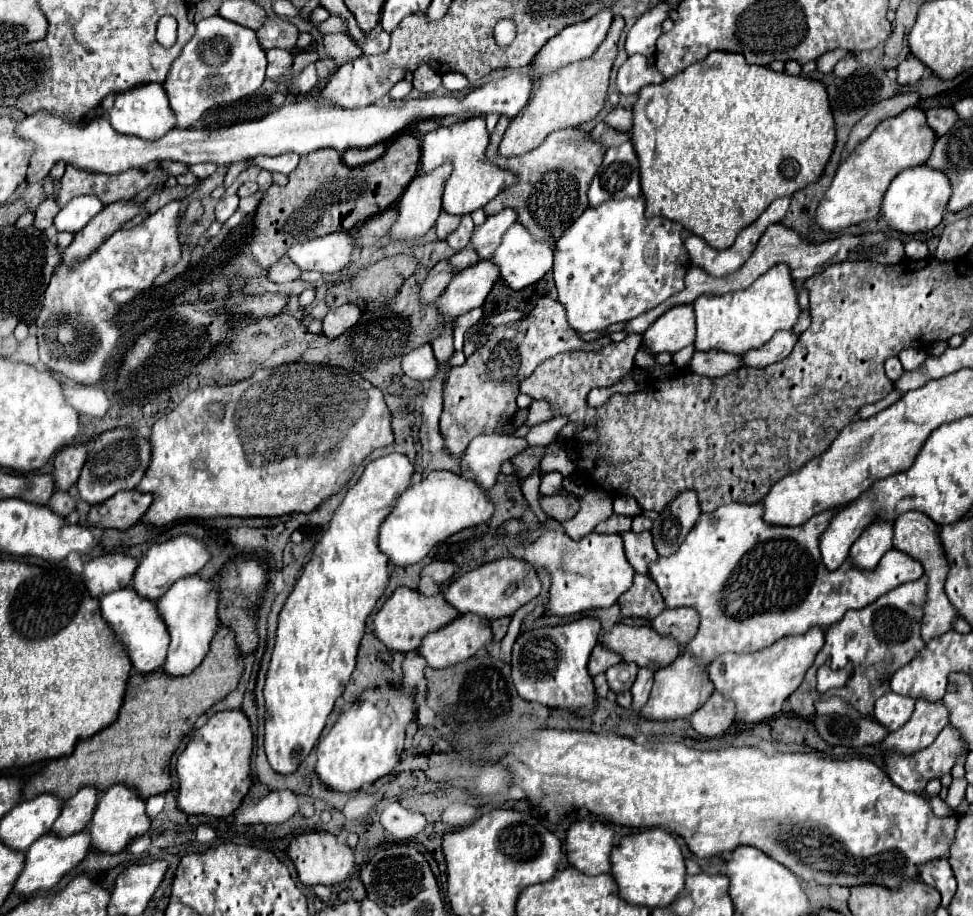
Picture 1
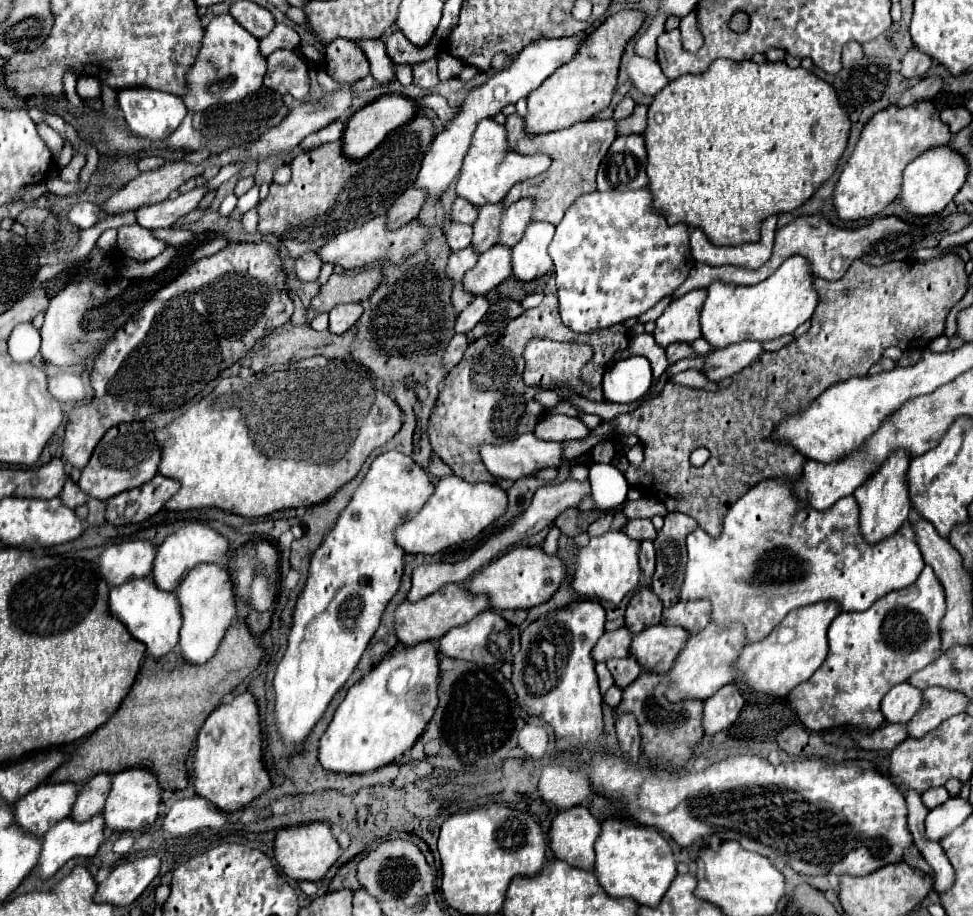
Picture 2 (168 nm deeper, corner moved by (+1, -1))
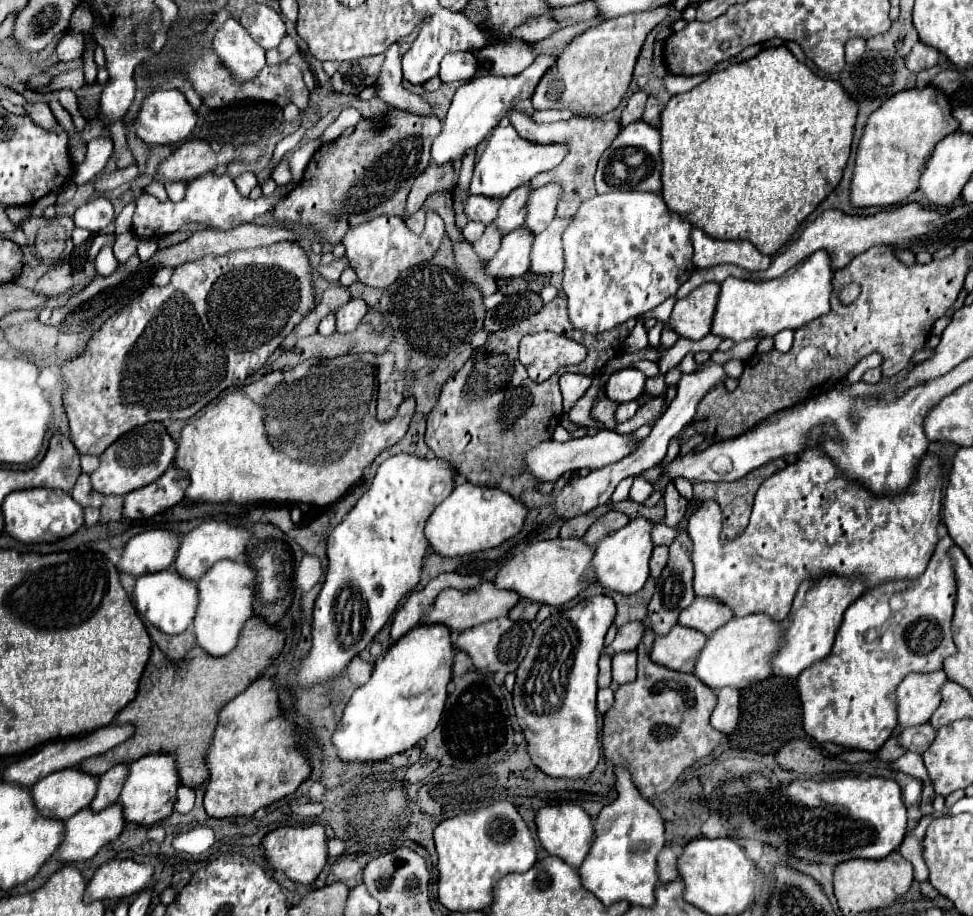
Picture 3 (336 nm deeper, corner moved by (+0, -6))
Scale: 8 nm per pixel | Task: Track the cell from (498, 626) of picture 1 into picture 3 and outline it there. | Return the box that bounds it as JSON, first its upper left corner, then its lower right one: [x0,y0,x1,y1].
[509,601,539,621]

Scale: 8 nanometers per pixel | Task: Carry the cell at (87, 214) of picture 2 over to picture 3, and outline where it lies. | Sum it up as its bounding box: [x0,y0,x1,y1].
[73,195,113,233]

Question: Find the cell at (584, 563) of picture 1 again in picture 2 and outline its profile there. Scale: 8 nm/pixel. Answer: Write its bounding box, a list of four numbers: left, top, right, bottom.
[572,530,642,604]

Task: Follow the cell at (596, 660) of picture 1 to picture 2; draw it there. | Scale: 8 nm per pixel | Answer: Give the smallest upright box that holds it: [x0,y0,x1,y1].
[592,626,632,662]

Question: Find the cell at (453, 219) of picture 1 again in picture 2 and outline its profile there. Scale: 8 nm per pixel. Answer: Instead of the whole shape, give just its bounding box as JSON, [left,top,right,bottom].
[450,198,478,224]

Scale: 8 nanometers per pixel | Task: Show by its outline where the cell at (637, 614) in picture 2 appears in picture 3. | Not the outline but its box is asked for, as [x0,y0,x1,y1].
[603,623,721,797]

